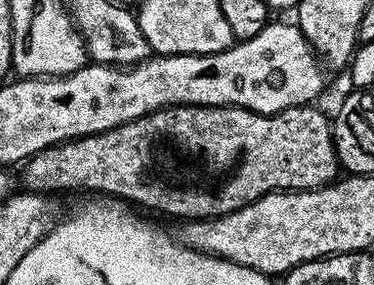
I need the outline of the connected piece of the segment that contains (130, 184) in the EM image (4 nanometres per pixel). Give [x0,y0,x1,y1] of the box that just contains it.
[21,104,339,219]

